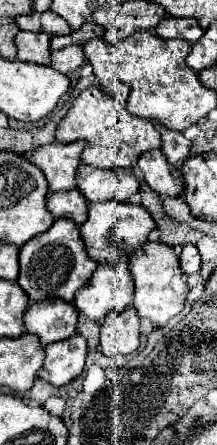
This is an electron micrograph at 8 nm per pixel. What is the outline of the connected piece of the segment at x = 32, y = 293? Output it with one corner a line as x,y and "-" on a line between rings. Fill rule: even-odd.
55,220
55,224
47,232
23,244
23,248
19,250
19,266
21,270
17,284
25,290
25,294
33,302
55,300
55,298
71,302
75,292
89,282
91,274
97,268
97,262
93,262
87,256
77,224
71,220

